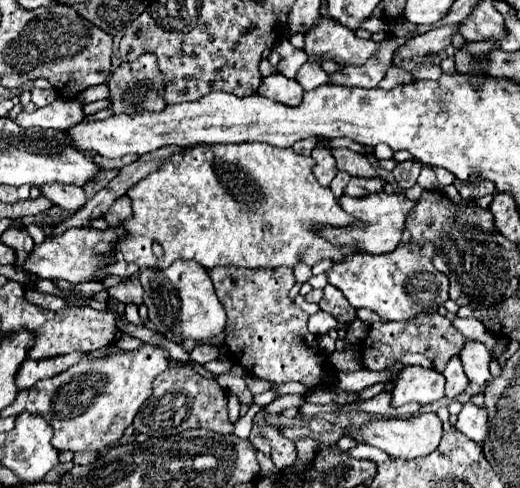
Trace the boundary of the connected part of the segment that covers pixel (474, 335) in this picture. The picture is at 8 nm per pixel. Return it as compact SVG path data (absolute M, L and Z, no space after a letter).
M456 317L454 319L454 323L452 323L466 339L474 339L474 341L480 341L480 343L484 343L486 347L488 347L488 351L494 355L494 351L496 351L496 335L492 335L478 319L460 319L460 317Z

